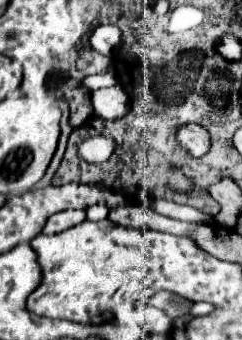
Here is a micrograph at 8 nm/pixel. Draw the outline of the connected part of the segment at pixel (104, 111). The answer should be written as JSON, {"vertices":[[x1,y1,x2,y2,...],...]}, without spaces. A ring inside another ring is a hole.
{"vertices":[[121,85,99,89,91,97,95,115,101,119,119,119,129,111,129,97]]}

